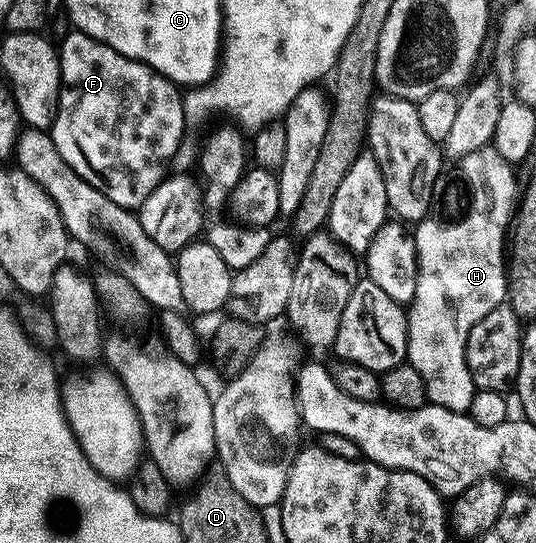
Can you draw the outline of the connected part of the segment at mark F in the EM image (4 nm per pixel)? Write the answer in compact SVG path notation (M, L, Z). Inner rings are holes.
M71 32L66 34L64 42L59 42L58 45L60 55L60 105L56 109L56 118L52 121L50 130L54 143L58 147L58 155L62 155L62 159L66 159L66 163L70 163L70 167L74 167L78 176L86 179L86 183L90 183L90 187L102 191L102 195L106 195L106 199L118 203L123 209L135 210L155 191L157 185L164 181L166 177L164 168L167 167L168 160L175 155L176 148L179 147L180 140L184 137L184 105L180 102L181 90L168 78L163 77L160 73L155 73L148 65L143 65L140 61L122 55L120 50L110 47L85 33Z

